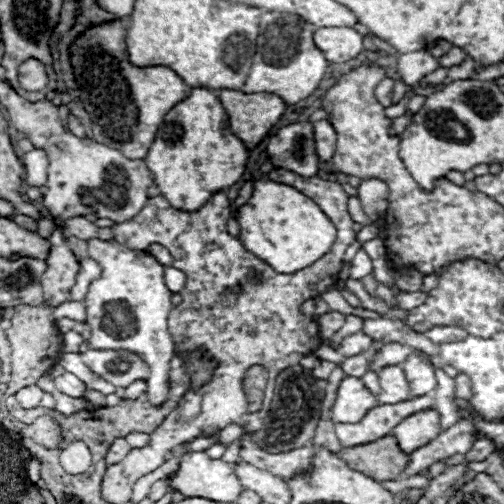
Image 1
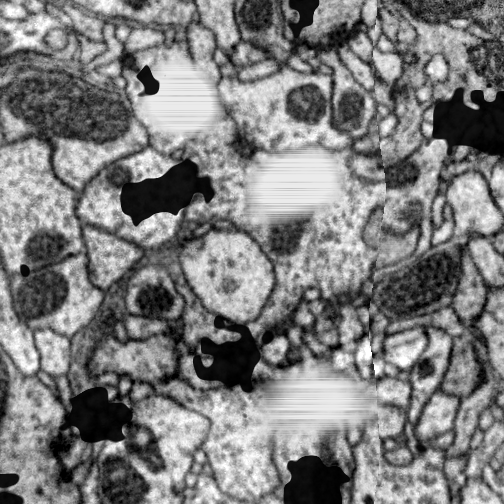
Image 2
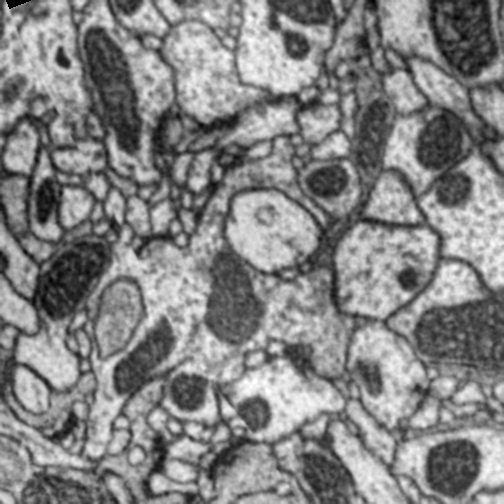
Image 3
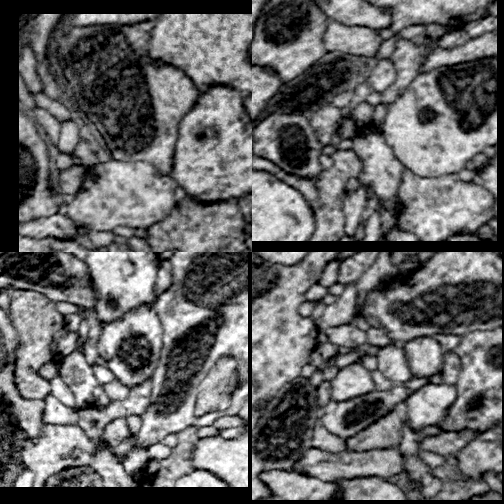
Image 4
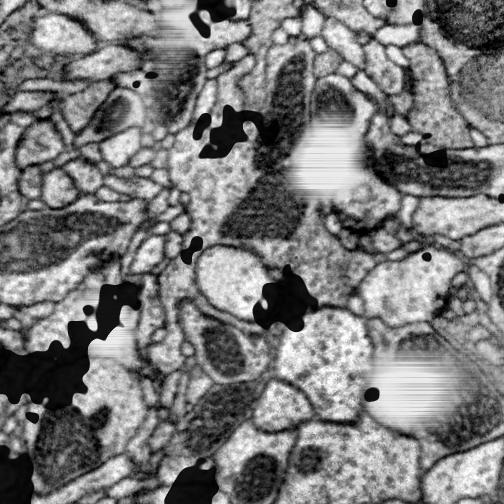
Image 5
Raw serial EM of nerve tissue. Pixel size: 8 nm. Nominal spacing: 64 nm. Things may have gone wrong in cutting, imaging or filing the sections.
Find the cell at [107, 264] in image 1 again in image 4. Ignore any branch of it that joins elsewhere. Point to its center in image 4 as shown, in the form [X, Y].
[122, 264]

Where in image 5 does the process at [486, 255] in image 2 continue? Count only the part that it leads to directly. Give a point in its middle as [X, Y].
[110, 20]

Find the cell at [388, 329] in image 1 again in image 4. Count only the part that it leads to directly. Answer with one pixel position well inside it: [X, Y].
[376, 336]

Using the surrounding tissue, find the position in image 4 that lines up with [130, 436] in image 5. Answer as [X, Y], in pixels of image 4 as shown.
[405, 88]

